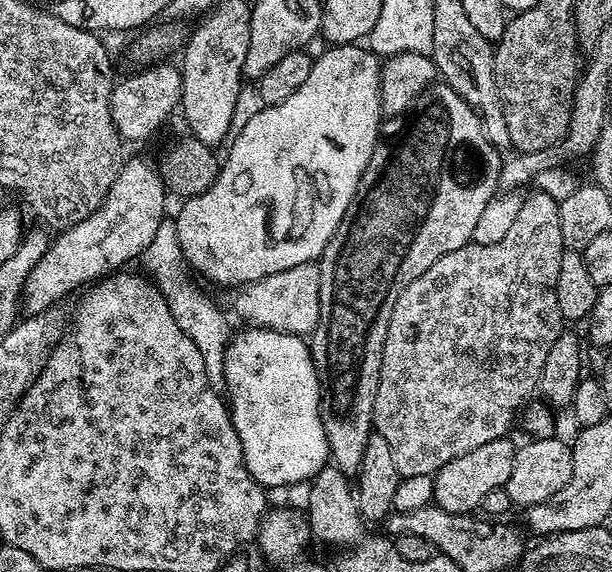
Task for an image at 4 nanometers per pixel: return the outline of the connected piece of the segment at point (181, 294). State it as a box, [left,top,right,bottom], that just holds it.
[144,217,231,384]

